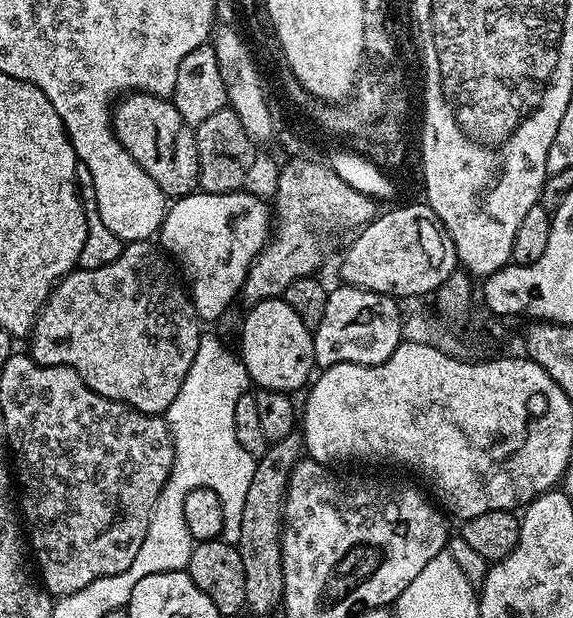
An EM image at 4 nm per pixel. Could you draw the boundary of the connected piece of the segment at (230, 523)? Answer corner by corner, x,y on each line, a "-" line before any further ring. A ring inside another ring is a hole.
205,332
199,340
195,360
191,360
187,380
183,380
183,388
179,388
179,396
171,400
168,410
163,415
173,437
173,464
167,484
160,493
161,504
175,504
175,494
177,494
179,484
192,486
193,489
211,488
223,504
224,541
234,544
239,540
239,524
243,520
243,503
247,500
247,488
251,488
251,476
257,467
255,459
247,452
247,448
239,444
239,439
235,436
235,404
239,404
239,396
246,394
250,386
249,373
240,357
234,351
232,354
215,335

